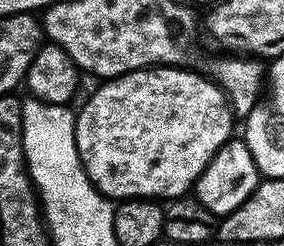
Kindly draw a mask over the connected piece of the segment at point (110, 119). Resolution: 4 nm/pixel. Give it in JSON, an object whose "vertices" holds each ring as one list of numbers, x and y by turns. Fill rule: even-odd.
{"vertices":[[154,65,146,67,143,71,132,71,126,75,120,75,117,79,102,82,101,88,86,101,81,107,81,112,76,112,75,118,75,145,79,149,79,157,85,166,87,177,101,190,102,195,110,201,124,201,126,199,152,199,154,201,172,201,182,198,185,191,196,184,197,178,203,173,203,169,211,161,211,157,220,149,225,142,234,134,233,122,235,116,229,108,229,100,226,99,220,87,213,82,212,78,204,74,196,75,193,71,184,71,181,65]]}

